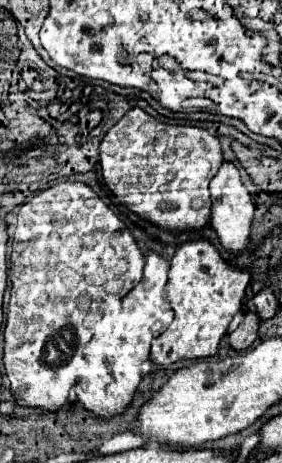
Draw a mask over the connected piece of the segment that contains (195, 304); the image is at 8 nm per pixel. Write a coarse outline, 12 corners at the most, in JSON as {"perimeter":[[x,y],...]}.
{"perimeter":[[209,241],[181,245],[163,291],[175,317],[149,359],[215,355],[249,273]]}

